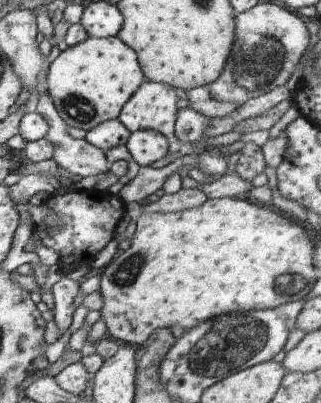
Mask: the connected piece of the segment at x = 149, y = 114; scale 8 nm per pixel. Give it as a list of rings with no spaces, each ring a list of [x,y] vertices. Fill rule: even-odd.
[[[144,80],[140,87],[134,92],[134,95],[130,96],[130,99],[126,102],[126,105],[121,109],[119,120],[129,129],[130,132],[138,130],[154,130],[159,131],[162,135],[166,136],[168,140],[168,160],[172,163],[174,159],[179,159],[184,156],[189,156],[200,151],[204,151],[207,147],[224,145],[228,146],[234,142],[240,140],[242,133],[238,131],[230,131],[215,137],[210,137],[206,142],[194,141],[194,143],[188,143],[186,141],[180,141],[175,135],[175,123],[177,120],[177,113],[182,106],[182,102],[179,97],[176,96],[176,91],[171,85],[151,82]]]

